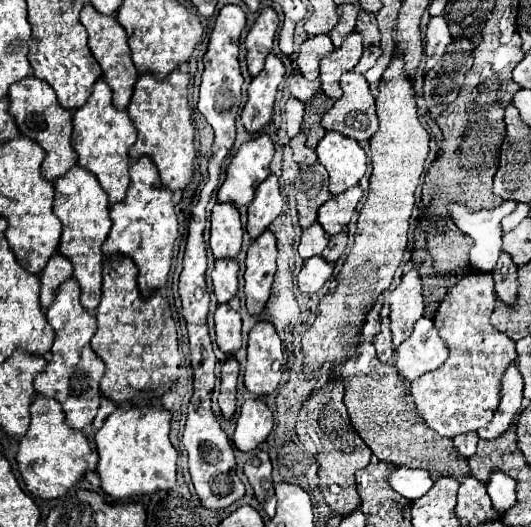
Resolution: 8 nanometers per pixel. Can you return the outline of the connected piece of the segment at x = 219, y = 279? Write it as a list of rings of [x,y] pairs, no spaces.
[[[215,260],[211,280],[217,304],[225,304],[237,294],[237,272],[239,266],[235,260]]]

